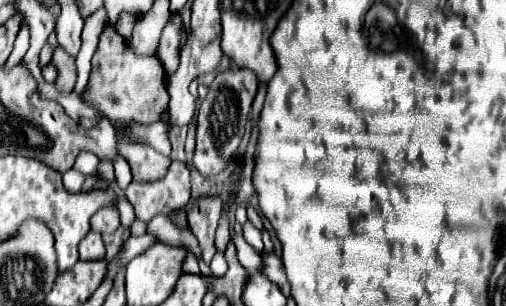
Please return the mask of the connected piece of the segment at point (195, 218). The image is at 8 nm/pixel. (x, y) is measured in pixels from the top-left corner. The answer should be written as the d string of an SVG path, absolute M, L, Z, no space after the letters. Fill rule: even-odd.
M218 197L190 201L186 211L188 211L188 227L196 235L198 243L200 243L204 263L210 265L210 261L212 261L214 253L216 253L214 231L218 227L218 219L220 219L220 211L222 211L222 201Z

